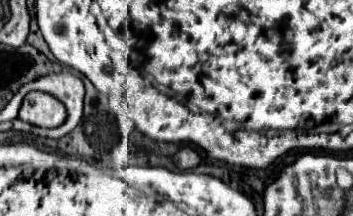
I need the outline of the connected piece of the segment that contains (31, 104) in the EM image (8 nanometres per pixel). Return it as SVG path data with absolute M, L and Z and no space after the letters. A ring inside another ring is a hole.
M31 91L25 95L19 109L19 119L37 127L59 127L67 117L65 105L43 91Z

